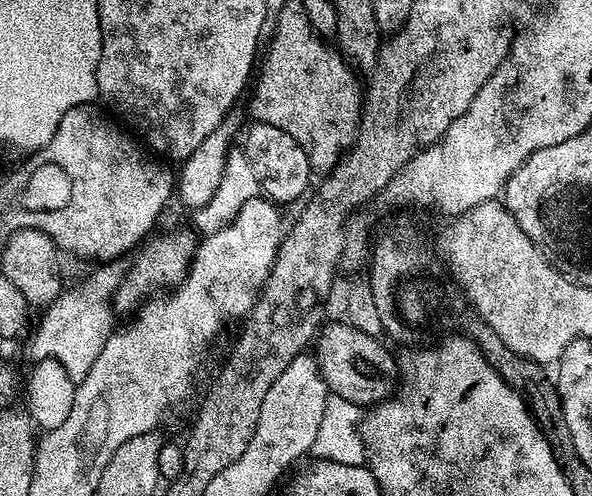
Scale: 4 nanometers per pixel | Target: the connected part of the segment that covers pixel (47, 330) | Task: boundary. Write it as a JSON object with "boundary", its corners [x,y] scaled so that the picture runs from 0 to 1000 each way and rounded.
{"boundary":[[[164,536],[139,573],[125,581],[111,579],[90,609],[68,631],[69,647],[49,685],[51,728],[91,724],[106,738],[113,754],[128,770],[147,762],[147,746],[154,746],[160,722],[167,722],[167,706],[181,690],[184,671],[193,667],[194,631],[188,607],[191,589],[204,573],[206,542],[198,536]]]}

